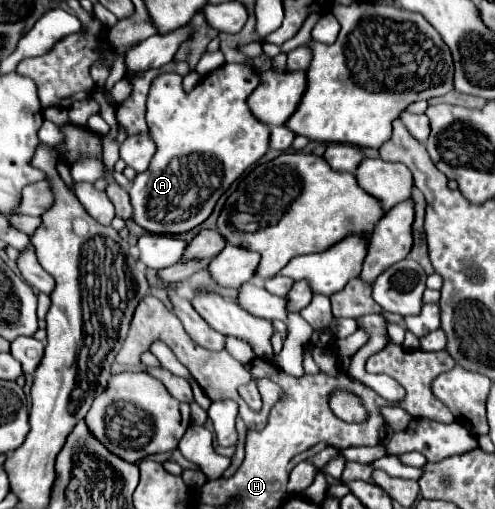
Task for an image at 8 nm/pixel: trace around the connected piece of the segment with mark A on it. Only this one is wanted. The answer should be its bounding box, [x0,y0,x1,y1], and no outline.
[129,63,269,235]

